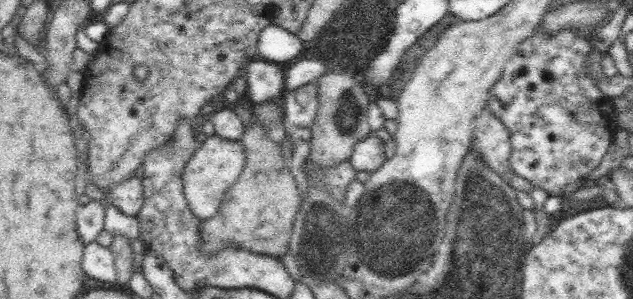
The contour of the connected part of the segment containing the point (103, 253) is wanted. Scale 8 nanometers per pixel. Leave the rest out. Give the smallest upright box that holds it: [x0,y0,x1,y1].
[82,240,118,281]

